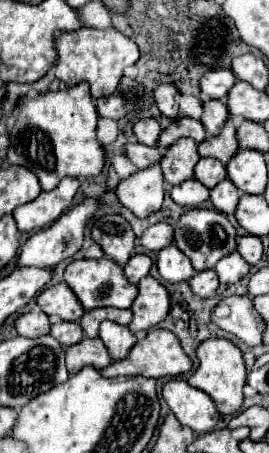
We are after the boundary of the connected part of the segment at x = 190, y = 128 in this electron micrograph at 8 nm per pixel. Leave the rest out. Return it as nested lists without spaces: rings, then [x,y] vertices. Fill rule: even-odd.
[[[178,118],[174,120],[172,126],[168,126],[162,134],[160,134],[160,140],[158,140],[158,146],[160,148],[170,148],[176,140],[180,138],[194,138],[198,144],[200,140],[206,138],[206,132],[202,128],[202,122],[200,120],[194,120],[194,118]]]

